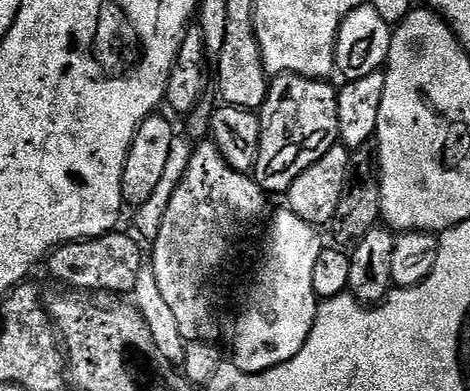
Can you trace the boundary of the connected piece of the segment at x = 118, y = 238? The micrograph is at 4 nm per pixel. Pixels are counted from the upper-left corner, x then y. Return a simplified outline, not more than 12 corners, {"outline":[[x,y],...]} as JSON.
{"outline":[[135,236],[69,241],[46,258],[72,291],[131,294],[146,267]]}

